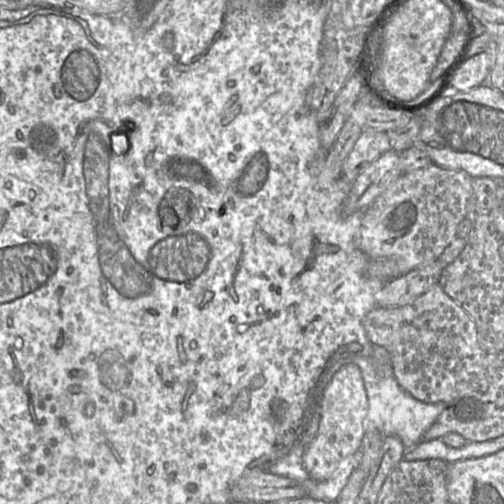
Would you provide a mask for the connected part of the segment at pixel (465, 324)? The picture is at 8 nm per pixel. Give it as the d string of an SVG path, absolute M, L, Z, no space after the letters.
M439 283L432 285L425 293L405 306L375 307L365 315L362 324L373 345L379 345L387 350L398 384L414 398L425 403L449 403L469 393L487 391L487 353L479 345L476 324L468 313L443 291Z

